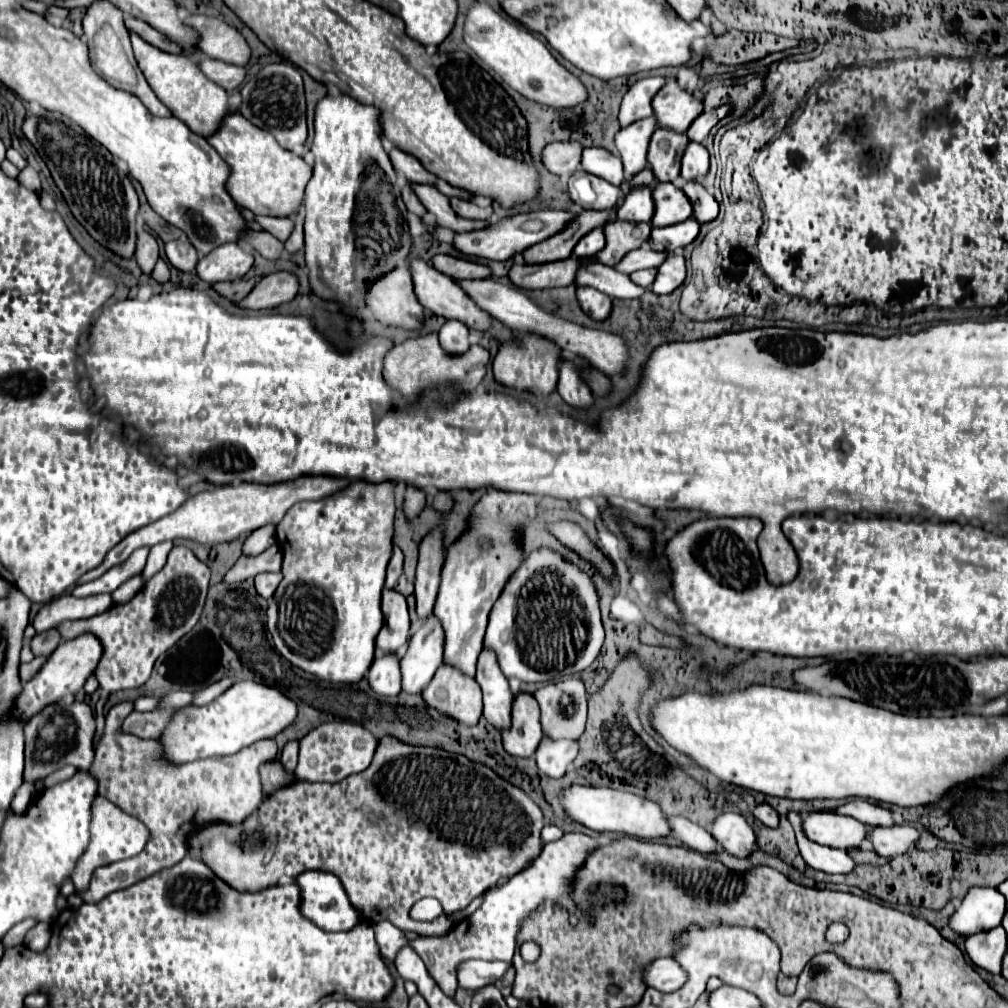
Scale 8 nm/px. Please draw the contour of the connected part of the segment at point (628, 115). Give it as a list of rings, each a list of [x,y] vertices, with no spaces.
[[[646,77],[636,81],[628,93],[622,99],[622,107],[620,107],[620,127],[626,127],[638,119],[644,119],[648,115],[652,115],[652,97],[662,89],[662,85],[666,83],[664,77]]]

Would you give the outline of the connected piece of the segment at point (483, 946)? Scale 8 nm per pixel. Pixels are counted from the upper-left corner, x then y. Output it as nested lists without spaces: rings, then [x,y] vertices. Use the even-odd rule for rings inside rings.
[[[568,833],[560,841],[548,843],[530,869],[514,875],[506,885],[488,891],[486,897],[484,897],[484,903],[480,905],[480,909],[476,913],[472,913],[468,919],[460,921],[448,935],[441,937],[441,939],[429,939],[427,936],[417,937],[413,940],[404,939],[404,933],[394,927],[390,921],[376,923],[372,929],[376,933],[376,943],[380,947],[380,953],[394,961],[396,953],[404,945],[412,945],[418,951],[418,955],[422,957],[422,961],[428,967],[428,973],[436,981],[436,985],[448,997],[452,997],[456,993],[456,965],[464,959],[474,959],[474,957],[512,959],[514,947],[516,947],[516,933],[520,929],[520,921],[526,915],[534,913],[540,905],[560,903],[562,907],[566,907],[570,911],[572,925],[578,923],[578,919],[582,915],[576,909],[576,905],[572,903],[572,899],[566,895],[568,879],[576,873],[576,869],[584,861],[586,853],[590,849],[596,849],[598,845],[600,843],[596,839],[592,839],[588,835],[582,835],[582,833]]]

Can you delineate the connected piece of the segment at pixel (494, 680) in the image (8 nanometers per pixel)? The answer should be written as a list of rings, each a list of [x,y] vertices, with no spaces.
[[[482,649],[478,657],[476,681],[484,693],[484,717],[498,729],[508,729],[510,725],[510,709],[514,701],[514,693],[508,687],[508,679],[500,671],[496,653],[492,649]]]

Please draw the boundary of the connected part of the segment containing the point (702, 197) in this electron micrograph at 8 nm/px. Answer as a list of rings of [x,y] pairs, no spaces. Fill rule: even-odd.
[[[690,181],[684,185],[684,193],[688,195],[692,203],[692,217],[698,223],[708,223],[718,217],[718,203],[716,199],[696,181]]]

